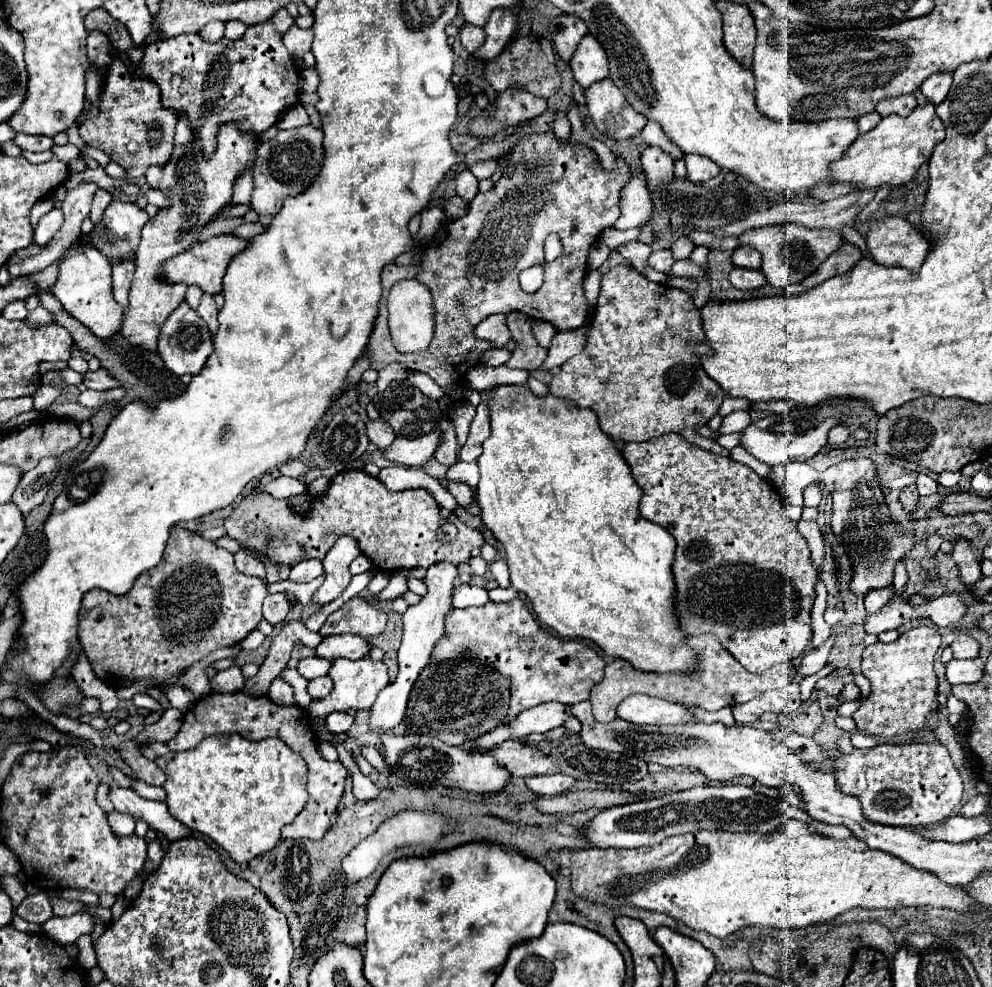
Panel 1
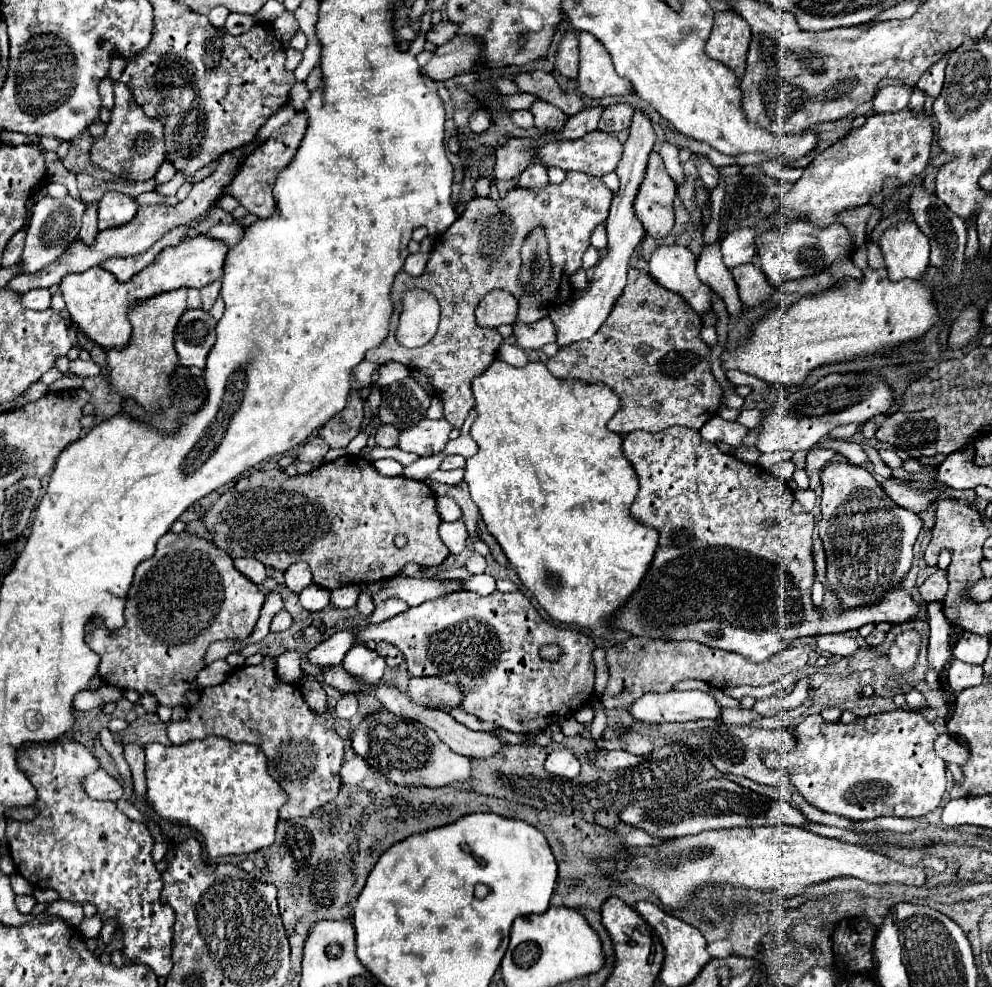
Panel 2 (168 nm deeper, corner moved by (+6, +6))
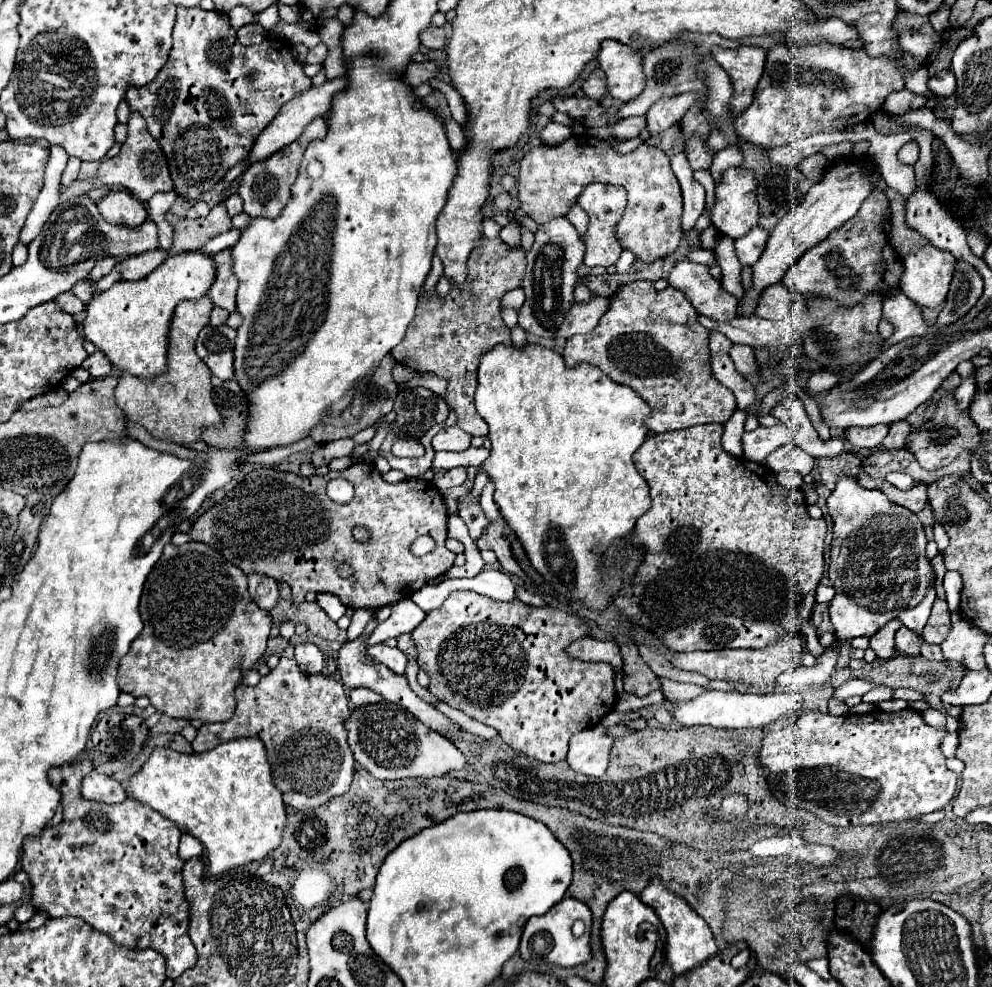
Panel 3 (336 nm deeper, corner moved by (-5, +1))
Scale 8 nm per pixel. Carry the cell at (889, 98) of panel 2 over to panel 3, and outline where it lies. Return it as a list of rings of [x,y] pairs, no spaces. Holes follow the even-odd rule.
[[[904,88],[900,91],[891,93],[883,104],[883,110],[893,115],[903,115],[907,111],[915,111],[925,107],[927,99],[921,95],[914,94],[908,89]]]

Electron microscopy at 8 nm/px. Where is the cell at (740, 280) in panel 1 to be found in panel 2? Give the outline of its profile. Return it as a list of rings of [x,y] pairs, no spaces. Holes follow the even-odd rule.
[[[752,262],[740,264],[740,266],[732,268],[732,276],[738,286],[738,294],[740,294],[742,304],[758,306],[760,302],[770,300],[774,288],[756,264],[752,264]]]

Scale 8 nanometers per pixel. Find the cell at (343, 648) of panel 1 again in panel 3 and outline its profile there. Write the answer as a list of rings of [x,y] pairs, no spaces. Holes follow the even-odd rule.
[[[473,591],[451,593],[439,609],[427,613],[423,623],[411,631],[417,647],[417,663],[431,677],[429,691],[443,703],[497,729],[515,751],[543,763],[565,759],[571,735],[597,725],[615,707],[613,667],[609,663],[583,663],[565,655],[565,647],[571,641],[589,635],[591,629],[577,615],[547,605],[525,605],[519,599],[499,603]]]

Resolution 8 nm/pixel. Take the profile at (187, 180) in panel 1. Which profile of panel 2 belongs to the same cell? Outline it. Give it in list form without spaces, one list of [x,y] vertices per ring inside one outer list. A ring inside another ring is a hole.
[[[186,288],[164,292],[156,298],[148,298],[148,302],[136,304],[136,308],[130,310],[132,342],[124,350],[106,352],[112,390],[124,398],[134,400],[148,412],[158,412],[172,406],[170,378],[178,366],[178,354],[174,350],[174,330],[186,308]]]

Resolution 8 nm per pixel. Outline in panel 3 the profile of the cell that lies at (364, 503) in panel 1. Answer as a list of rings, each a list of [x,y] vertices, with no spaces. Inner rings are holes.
[[[359,461],[347,467],[345,471],[329,471],[327,475],[301,477],[295,473],[257,469],[251,471],[225,499],[213,505],[203,513],[189,533],[191,541],[203,541],[217,549],[225,559],[233,561],[243,569],[243,573],[263,573],[277,581],[291,585],[293,601],[303,603],[305,593],[333,593],[341,599],[345,607],[351,609],[379,609],[383,605],[393,605],[403,597],[411,597],[419,587],[429,579],[435,579],[447,573],[453,567],[455,553],[445,547],[447,539],[447,505],[441,491],[431,481],[405,479],[399,483],[387,483],[375,463]],[[343,477],[353,483],[355,497],[347,505],[337,505],[323,493],[323,487],[329,479]],[[355,527],[365,527],[369,533],[367,541],[357,541],[353,537]],[[429,535],[435,541],[435,549],[423,557],[415,557],[409,551],[409,545],[415,537]],[[347,561],[353,567],[353,577],[341,579],[335,573],[335,567]]]

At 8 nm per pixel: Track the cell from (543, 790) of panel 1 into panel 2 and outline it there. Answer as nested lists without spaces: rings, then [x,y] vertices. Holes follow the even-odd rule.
[[[558,748],[558,750],[548,754],[546,770],[550,774],[556,774],[556,776],[562,776],[562,778],[574,778],[580,772],[580,760],[572,750]]]

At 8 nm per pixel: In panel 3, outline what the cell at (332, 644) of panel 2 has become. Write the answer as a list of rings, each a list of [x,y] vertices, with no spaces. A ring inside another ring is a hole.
[[[405,597],[393,605],[391,617],[387,621],[379,623],[375,627],[375,631],[365,639],[365,647],[383,643],[383,641],[387,641],[391,637],[399,637],[403,633],[411,633],[423,619],[425,619],[425,611],[419,609],[415,603],[411,603],[409,597]]]

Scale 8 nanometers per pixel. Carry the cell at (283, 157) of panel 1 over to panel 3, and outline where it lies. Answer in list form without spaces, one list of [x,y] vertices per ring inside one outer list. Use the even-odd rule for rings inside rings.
[[[323,117],[313,119],[307,129],[303,131],[303,135],[299,135],[299,139],[295,139],[293,143],[289,143],[287,147],[283,147],[283,151],[277,151],[275,155],[271,155],[269,159],[261,161],[261,163],[253,163],[247,173],[243,173],[243,181],[239,187],[239,195],[243,199],[243,211],[249,213],[253,219],[255,217],[267,217],[267,219],[277,219],[279,213],[283,211],[283,207],[289,201],[291,195],[291,185],[297,177],[297,169],[303,157],[305,147],[313,141],[313,139],[321,139],[327,133],[327,123]]]

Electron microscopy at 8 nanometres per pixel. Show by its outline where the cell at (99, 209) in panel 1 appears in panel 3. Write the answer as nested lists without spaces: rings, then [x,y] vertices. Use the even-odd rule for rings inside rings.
[[[97,259],[95,261],[95,267],[91,269],[91,273],[89,273],[89,277],[91,279],[99,279],[99,277],[103,277],[103,275],[107,275],[113,267],[115,267],[115,259]]]

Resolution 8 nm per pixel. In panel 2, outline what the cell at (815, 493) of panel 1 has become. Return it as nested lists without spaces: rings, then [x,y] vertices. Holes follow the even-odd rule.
[[[810,450],[806,456],[806,470],[818,470],[824,468],[832,458],[836,456],[834,450]]]

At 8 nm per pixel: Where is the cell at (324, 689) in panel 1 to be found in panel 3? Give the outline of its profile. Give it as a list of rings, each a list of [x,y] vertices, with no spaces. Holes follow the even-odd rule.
[[[367,625],[359,639],[349,641],[349,643],[345,643],[345,645],[339,649],[337,665],[339,665],[339,673],[341,673],[341,681],[343,681],[343,685],[345,685],[347,689],[367,687],[367,689],[379,693],[385,701],[389,701],[389,703],[397,703],[397,705],[405,707],[409,713],[413,713],[417,719],[421,719],[421,721],[423,721],[427,727],[431,727],[433,731],[439,731],[441,735],[447,735],[447,739],[455,739],[455,735],[463,733],[463,729],[461,729],[457,723],[453,723],[449,717],[445,717],[439,709],[435,709],[433,705],[421,701],[421,699],[409,689],[407,679],[405,679],[403,675],[395,675],[391,669],[387,669],[387,667],[381,665],[381,663],[375,663],[375,661],[367,655],[367,649],[365,649],[363,641],[365,641],[365,635],[369,635],[375,627],[377,627],[377,625]]]

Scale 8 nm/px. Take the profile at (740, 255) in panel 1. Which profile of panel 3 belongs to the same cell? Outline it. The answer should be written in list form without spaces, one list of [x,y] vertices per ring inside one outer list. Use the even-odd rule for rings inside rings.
[[[753,227],[747,235],[743,235],[739,241],[735,241],[735,255],[741,265],[751,267],[763,253],[769,233],[761,227]]]

